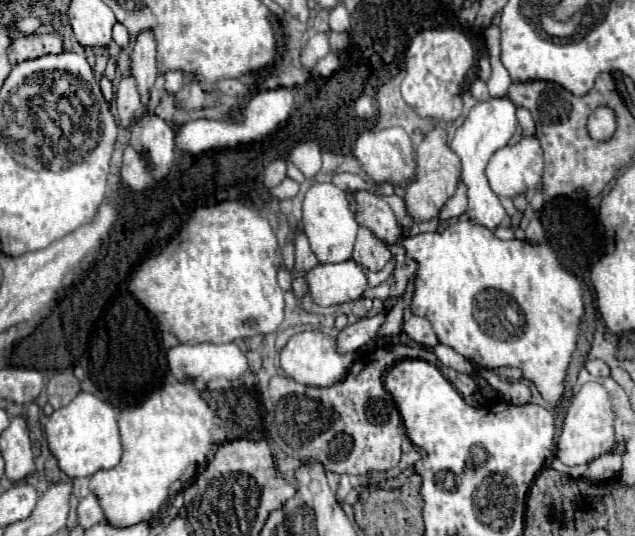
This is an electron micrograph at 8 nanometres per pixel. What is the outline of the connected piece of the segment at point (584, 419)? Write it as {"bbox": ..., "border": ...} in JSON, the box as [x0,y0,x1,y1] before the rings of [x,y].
{"bbox":[556,383,614,467],"border":[[[586,383],[574,395],[574,399],[566,411],[562,433],[560,433],[558,445],[556,445],[556,457],[570,467],[582,465],[582,463],[592,461],[594,457],[604,455],[612,445],[614,445],[614,411],[612,411],[610,397],[602,385]]]}

